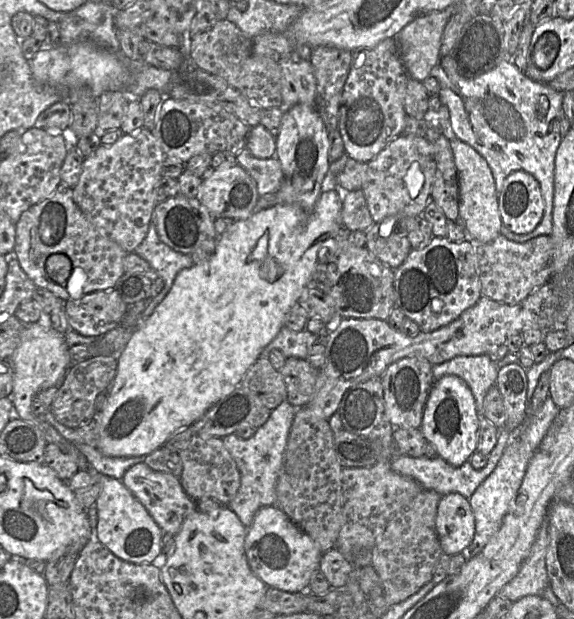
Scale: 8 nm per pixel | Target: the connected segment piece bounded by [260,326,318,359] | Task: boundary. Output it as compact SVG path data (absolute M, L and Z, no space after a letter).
M283 326L277 336L263 349L260 357L269 358L273 349L280 350L286 358L306 359L310 348L317 341L317 334L307 330L294 331Z

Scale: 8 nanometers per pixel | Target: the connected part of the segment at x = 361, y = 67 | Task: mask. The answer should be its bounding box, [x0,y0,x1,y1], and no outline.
[338,37,410,163]

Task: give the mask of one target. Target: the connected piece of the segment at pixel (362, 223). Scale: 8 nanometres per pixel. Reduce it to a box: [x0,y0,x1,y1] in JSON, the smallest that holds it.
[341,190,373,232]

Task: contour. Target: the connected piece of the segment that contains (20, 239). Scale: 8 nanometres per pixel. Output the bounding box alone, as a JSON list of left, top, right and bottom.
[13,182,127,301]

